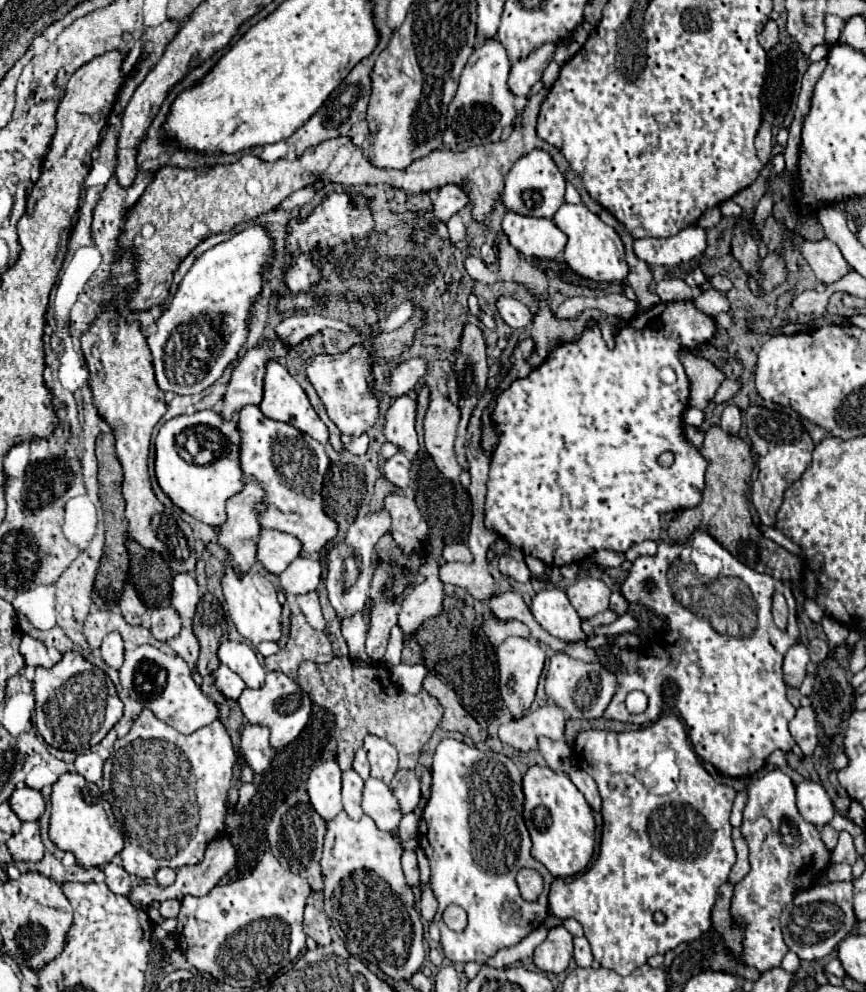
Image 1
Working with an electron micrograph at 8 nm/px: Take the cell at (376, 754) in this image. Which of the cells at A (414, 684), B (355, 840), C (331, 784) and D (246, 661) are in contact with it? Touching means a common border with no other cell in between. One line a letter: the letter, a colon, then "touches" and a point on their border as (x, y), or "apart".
A: apart
B: apart
C: apart
D: apart

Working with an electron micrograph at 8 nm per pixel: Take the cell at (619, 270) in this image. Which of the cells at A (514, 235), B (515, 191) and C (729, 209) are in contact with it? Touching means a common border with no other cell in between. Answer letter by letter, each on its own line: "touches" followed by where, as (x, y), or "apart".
A: touches (562, 231)
B: touches (556, 210)
C: apart

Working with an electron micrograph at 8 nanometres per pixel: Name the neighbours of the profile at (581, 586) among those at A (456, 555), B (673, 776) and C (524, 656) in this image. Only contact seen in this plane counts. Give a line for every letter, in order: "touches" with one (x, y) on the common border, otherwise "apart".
A: apart
B: apart
C: apart

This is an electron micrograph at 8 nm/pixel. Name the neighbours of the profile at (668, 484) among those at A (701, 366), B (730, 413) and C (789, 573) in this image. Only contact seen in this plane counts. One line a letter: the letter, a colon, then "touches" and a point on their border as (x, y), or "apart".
A: touches (684, 372)
B: apart
C: touches (703, 479)

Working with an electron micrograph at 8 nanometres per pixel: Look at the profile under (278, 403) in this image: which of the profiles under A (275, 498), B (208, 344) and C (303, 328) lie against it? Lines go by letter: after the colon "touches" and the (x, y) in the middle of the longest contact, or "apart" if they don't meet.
A: touches (290, 425)
B: apart
C: apart

